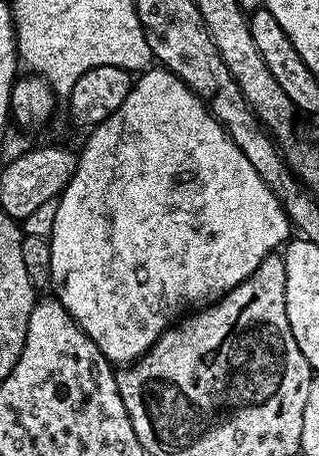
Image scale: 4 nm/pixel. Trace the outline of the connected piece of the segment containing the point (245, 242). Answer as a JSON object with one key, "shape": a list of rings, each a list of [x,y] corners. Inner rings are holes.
{"shape":[[[153,65],[136,76],[131,93],[123,100],[123,105],[111,113],[98,127],[88,132],[85,144],[79,147],[77,168],[71,181],[57,199],[57,212],[52,235],[48,236],[51,249],[51,291],[71,313],[71,317],[99,345],[105,358],[114,365],[128,365],[138,359],[158,337],[190,313],[196,313],[206,307],[218,303],[228,291],[235,289],[268,255],[274,254],[290,238],[291,224],[285,206],[275,197],[275,193],[255,173],[251,161],[243,157],[243,149],[231,141],[231,137],[223,129],[223,125],[209,111],[208,105],[189,88],[183,80],[175,77],[168,69]]]}

